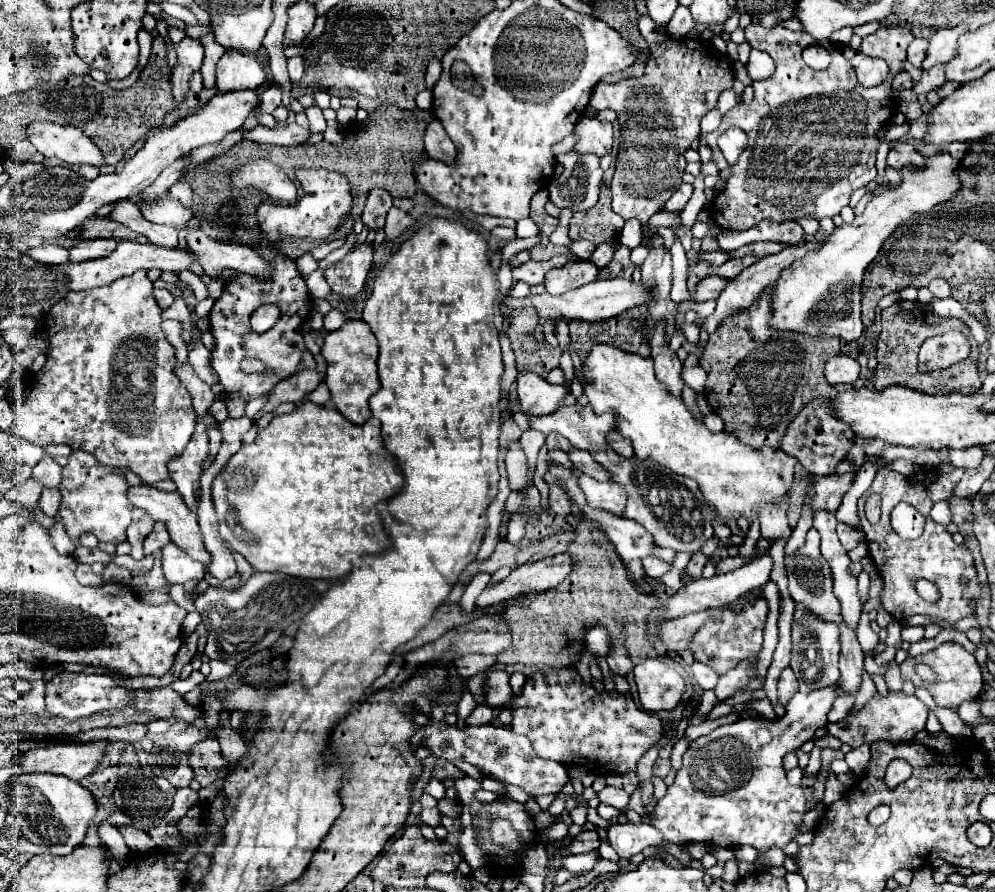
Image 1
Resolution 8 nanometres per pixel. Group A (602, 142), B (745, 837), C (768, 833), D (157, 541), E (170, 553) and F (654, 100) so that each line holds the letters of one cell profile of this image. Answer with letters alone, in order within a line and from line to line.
A
B C
D
E
F

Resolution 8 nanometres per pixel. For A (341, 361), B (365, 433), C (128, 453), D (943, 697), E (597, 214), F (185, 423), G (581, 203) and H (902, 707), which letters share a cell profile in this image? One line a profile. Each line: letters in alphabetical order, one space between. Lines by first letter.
A
B
C F
D
E
G
H

